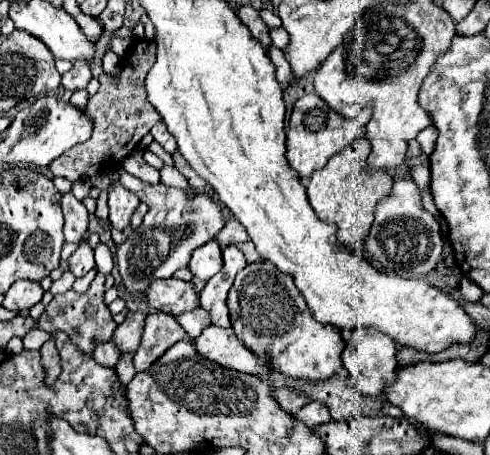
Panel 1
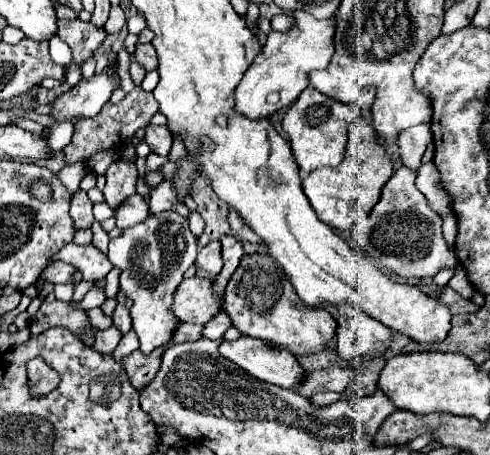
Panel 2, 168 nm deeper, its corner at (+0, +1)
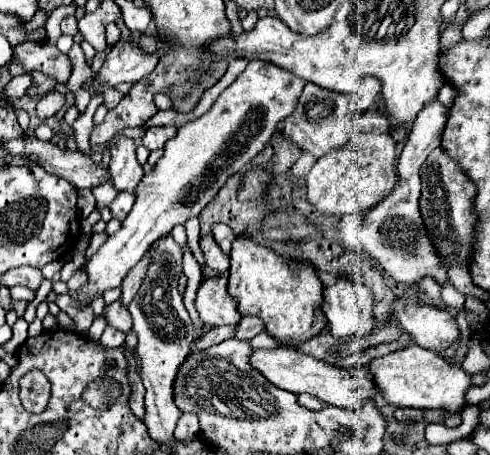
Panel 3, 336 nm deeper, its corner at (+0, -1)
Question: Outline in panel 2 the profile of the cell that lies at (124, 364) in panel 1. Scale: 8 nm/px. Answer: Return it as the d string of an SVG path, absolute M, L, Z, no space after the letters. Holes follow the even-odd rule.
M130 330L128 334L124 334L122 336L122 340L120 340L120 344L118 344L118 348L114 350L114 360L118 362L118 364L122 364L124 366L124 358L126 356L130 356L134 350L138 348L138 338L136 338L136 334L134 334L134 330Z

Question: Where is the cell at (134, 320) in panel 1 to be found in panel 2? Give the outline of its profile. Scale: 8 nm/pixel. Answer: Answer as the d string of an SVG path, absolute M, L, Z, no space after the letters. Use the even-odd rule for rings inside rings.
M120 292L116 294L116 298L118 298L118 306L116 306L114 314L112 314L112 320L114 320L114 326L116 326L122 334L126 334L126 332L132 330L132 318L130 318L132 300L126 298L126 296L120 294Z

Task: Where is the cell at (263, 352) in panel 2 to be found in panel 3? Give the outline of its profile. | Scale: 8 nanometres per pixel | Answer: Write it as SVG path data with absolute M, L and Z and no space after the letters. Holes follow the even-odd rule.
M282 346L276 350L254 350L254 354L250 356L250 362L274 386L280 386L282 390L288 390L292 394L308 392L308 394L320 398L328 406L358 412L360 408L364 408L364 404L368 400L374 400L378 394L378 388L376 388L374 378L368 368L338 368L328 362L306 356L306 354L298 352L296 348Z

